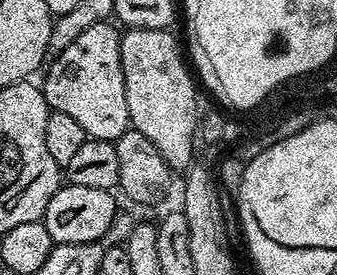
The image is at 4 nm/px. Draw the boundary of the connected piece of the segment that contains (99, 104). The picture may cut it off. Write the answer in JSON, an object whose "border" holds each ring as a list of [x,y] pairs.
{"border":[[[109,21],[83,29],[67,49],[56,52],[54,59],[57,60],[48,64],[49,72],[48,67],[44,72],[43,90],[50,108],[79,121],[90,139],[116,141],[131,127],[121,60],[122,32],[116,29]]]}

